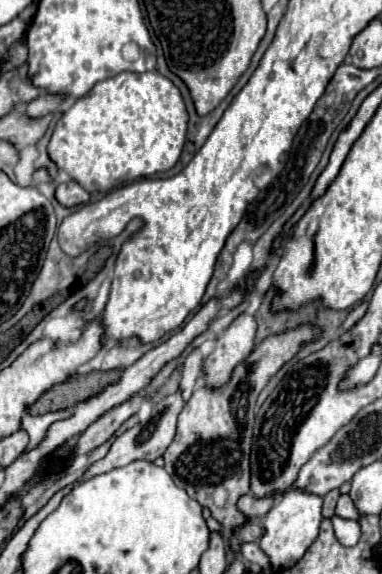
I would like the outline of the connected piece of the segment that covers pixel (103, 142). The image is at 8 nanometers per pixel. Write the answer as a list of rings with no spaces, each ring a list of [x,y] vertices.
[[[157,70],[143,74],[121,72],[97,82],[85,98],[79,98],[63,112],[47,146],[57,168],[75,180],[57,186],[57,202],[73,208],[89,202],[89,192],[109,192],[127,182],[173,168],[187,138],[187,118],[179,88]]]

